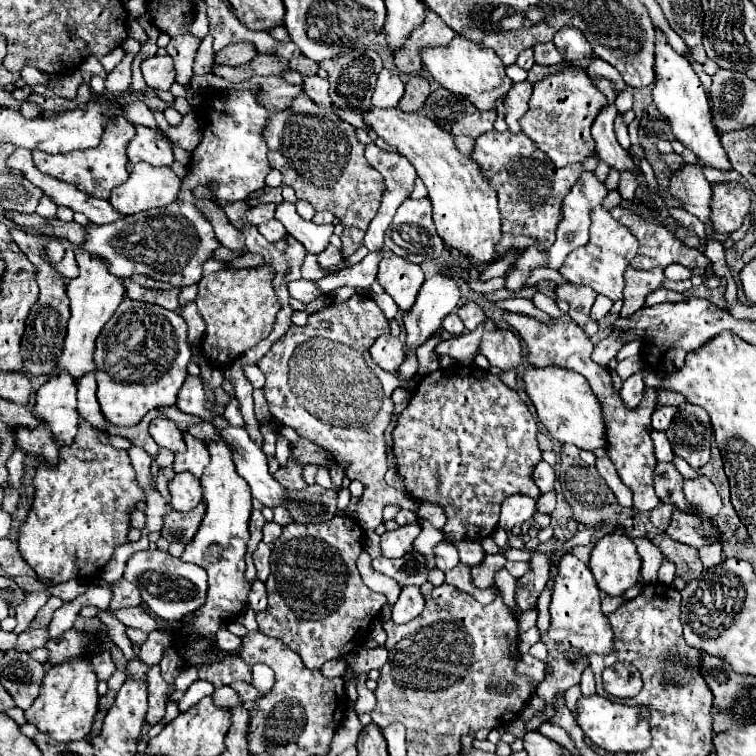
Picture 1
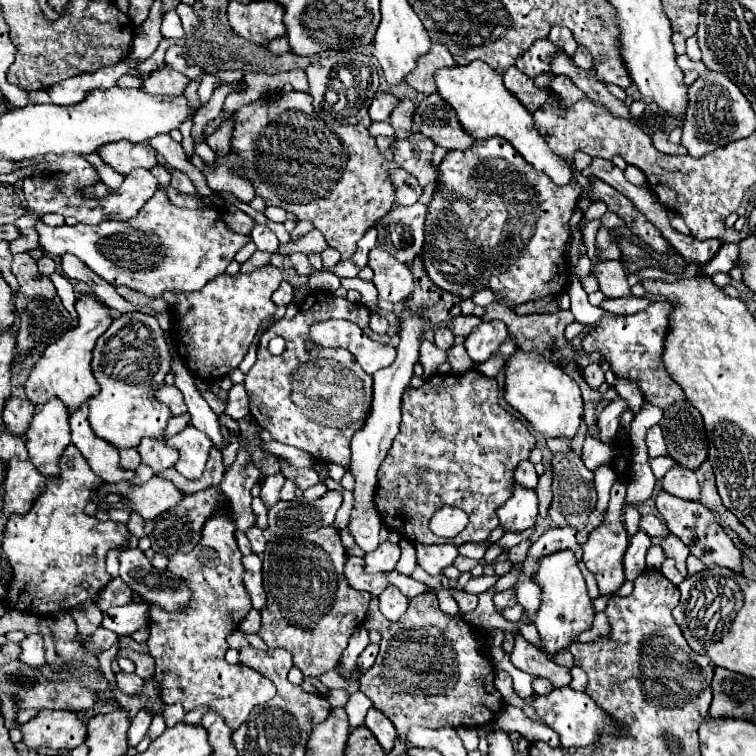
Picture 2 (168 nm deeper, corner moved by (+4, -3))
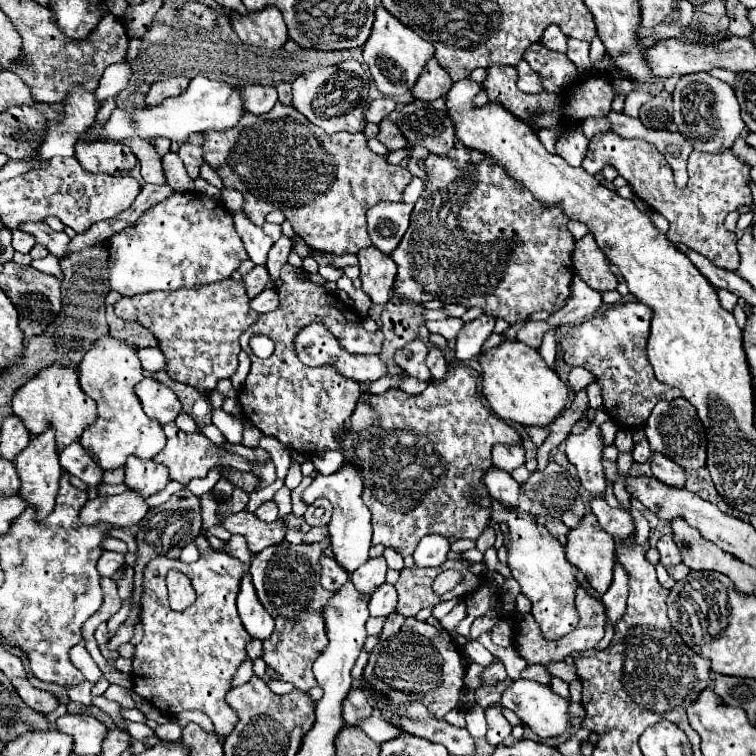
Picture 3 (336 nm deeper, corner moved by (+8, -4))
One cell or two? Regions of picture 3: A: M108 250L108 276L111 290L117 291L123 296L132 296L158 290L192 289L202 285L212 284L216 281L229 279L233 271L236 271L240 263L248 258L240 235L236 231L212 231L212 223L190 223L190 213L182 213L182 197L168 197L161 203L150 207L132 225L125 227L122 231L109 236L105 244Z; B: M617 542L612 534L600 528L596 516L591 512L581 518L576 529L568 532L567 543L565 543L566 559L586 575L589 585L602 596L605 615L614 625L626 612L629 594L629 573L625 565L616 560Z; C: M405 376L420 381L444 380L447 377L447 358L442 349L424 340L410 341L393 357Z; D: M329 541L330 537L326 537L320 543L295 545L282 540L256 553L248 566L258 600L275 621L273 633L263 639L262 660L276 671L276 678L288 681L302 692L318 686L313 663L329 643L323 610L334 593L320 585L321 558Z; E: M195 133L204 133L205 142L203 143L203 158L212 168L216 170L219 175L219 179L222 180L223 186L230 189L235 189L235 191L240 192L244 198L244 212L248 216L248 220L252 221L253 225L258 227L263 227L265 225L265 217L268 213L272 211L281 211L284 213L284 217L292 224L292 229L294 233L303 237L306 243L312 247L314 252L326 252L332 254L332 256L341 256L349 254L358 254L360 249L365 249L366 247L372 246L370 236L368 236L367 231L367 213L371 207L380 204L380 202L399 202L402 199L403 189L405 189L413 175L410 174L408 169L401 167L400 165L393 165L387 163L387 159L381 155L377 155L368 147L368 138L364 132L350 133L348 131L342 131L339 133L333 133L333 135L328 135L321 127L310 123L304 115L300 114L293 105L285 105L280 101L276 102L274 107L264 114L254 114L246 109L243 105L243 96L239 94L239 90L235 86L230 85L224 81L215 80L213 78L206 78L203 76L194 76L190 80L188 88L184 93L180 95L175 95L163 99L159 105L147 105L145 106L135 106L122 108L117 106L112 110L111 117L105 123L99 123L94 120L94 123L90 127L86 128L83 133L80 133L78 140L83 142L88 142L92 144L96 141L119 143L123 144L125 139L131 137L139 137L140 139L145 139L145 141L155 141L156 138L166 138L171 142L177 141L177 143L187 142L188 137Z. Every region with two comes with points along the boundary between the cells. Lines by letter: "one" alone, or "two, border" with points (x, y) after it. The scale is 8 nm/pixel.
A: one
B: two, border (617, 562), (612, 569), (612, 580), (603, 595)
C: two, border (430, 345), (425, 364), (432, 379)
D: one
E: two, border (245, 108), (232, 127), (221, 130), (212, 129), (204, 134)

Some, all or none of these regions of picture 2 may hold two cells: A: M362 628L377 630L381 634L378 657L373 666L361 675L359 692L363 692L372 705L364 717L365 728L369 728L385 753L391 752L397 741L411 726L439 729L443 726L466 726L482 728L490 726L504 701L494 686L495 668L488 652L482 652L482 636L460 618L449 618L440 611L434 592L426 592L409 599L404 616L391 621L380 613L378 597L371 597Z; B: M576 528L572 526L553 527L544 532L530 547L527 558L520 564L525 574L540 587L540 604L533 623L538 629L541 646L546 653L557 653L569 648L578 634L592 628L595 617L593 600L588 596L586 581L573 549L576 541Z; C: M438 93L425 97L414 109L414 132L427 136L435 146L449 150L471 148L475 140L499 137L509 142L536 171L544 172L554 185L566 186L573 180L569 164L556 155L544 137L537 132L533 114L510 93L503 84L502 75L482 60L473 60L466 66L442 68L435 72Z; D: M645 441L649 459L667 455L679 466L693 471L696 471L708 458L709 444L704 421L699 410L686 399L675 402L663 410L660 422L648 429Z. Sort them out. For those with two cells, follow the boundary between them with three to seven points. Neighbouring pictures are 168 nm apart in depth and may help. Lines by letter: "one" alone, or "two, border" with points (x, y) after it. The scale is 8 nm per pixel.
A: two, border (373, 707), (375, 706), (389, 720), (397, 734)
B: two, border (572, 549), (565, 548), (542, 555), (536, 561), (536, 569), (531, 577)
C: two, border (438, 92), (453, 109), (459, 125), (473, 141)
D: two, border (658, 425), (663, 440), (667, 454)

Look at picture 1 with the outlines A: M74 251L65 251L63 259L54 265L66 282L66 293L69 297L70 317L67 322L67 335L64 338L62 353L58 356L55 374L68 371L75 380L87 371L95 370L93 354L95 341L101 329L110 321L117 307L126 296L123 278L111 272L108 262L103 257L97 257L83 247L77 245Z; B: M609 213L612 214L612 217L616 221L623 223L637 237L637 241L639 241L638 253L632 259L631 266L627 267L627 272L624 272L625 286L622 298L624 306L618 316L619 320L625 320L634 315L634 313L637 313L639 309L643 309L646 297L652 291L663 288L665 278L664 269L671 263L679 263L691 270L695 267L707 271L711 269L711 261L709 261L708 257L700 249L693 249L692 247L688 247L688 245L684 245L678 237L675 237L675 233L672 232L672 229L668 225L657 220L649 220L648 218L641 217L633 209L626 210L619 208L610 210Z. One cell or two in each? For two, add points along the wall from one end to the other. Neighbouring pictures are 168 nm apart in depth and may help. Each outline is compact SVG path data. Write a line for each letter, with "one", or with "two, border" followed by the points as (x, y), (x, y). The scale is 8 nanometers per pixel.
A: two, border (74, 253), (78, 272), (66, 281)
B: two, border (630, 266), (641, 270), (655, 267), (660, 267), (663, 270)

